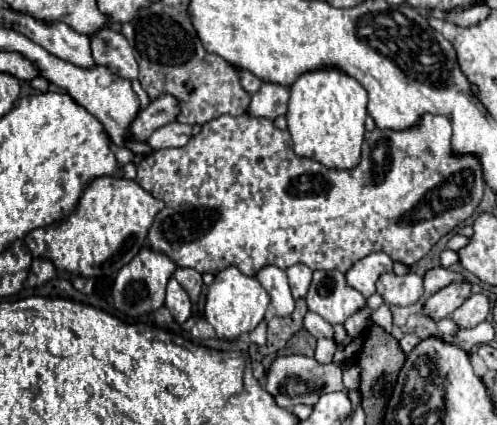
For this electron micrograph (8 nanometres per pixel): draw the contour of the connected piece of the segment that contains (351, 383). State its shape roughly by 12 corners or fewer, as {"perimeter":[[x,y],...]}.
{"perimeter":[[358,367],[344,369],[344,387],[358,389]]}

